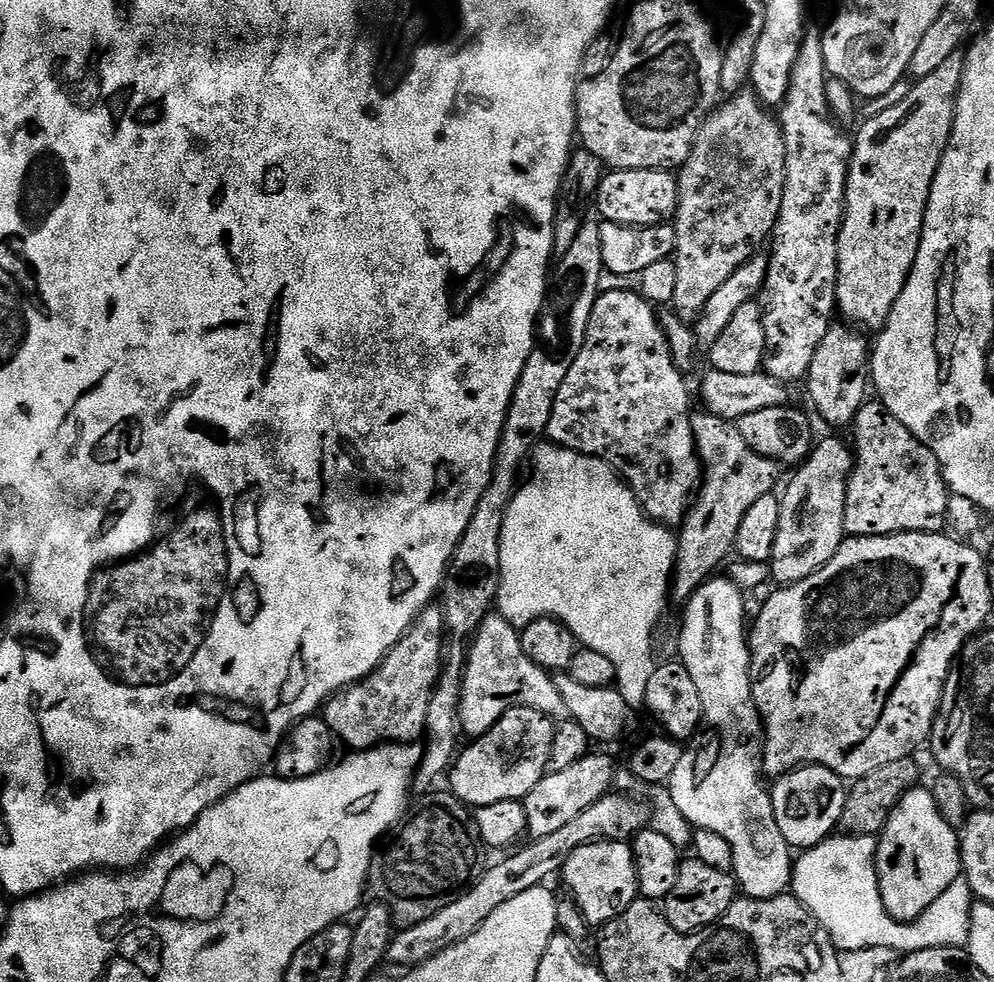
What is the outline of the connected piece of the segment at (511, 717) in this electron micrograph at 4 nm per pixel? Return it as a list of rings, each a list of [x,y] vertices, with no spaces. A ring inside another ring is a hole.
[[[523,706],[519,708],[511,708],[503,718],[501,718],[498,723],[496,723],[490,731],[486,734],[482,734],[481,736],[475,737],[471,741],[472,744],[468,749],[461,751],[459,755],[457,755],[451,769],[450,769],[450,781],[452,780],[452,792],[457,796],[459,803],[464,806],[469,806],[468,804],[472,804],[471,807],[473,809],[477,808],[485,808],[486,806],[490,806],[494,802],[506,802],[507,800],[518,800],[523,801],[525,796],[530,794],[530,790],[534,790],[534,786],[538,786],[538,782],[544,777],[544,775],[549,771],[550,765],[552,763],[552,743],[554,742],[554,734],[556,733],[556,729],[554,727],[554,720],[551,716],[545,716],[544,713],[539,712],[536,708],[525,708]]]

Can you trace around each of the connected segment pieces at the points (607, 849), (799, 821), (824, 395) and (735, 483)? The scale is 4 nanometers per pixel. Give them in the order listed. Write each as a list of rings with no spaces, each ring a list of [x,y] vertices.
[[[597,840],[574,850],[563,866],[563,876],[581,914],[595,926],[610,922],[638,899],[633,849],[622,840]]]
[[[805,766],[795,772],[787,772],[771,785],[774,818],[778,818],[778,830],[793,850],[807,850],[821,844],[837,831],[844,809],[842,792],[836,787],[841,777],[823,766]]]
[[[833,326],[822,338],[817,353],[810,363],[806,385],[808,396],[816,407],[816,412],[828,424],[840,428],[851,425],[860,407],[866,402],[864,396],[870,392],[870,344],[859,336],[857,329],[852,326]]]
[[[707,410],[693,411],[690,430],[700,458],[702,483],[676,536],[676,565],[672,568],[670,600],[679,606],[687,605],[688,599],[717,575],[716,567],[728,555],[733,555],[746,510],[750,510],[758,498],[771,496],[777,491],[776,479],[782,471],[779,463],[756,453],[746,444],[735,423],[718,418]]]

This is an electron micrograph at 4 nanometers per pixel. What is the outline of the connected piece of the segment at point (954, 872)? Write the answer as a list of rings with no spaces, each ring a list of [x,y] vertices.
[[[924,786],[912,788],[904,793],[898,806],[890,814],[876,845],[876,879],[880,882],[880,897],[889,917],[897,922],[919,921],[926,909],[939,896],[946,894],[946,890],[953,887],[961,876],[960,837],[957,829],[952,829],[951,822],[944,820],[935,798],[924,789]]]

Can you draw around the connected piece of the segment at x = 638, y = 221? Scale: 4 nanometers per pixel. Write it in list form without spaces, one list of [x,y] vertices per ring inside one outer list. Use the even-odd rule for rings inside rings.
[[[639,168],[638,170],[605,171],[600,187],[594,193],[595,211],[604,220],[625,224],[631,228],[649,228],[671,221],[676,214],[678,190],[677,177],[667,168]]]

